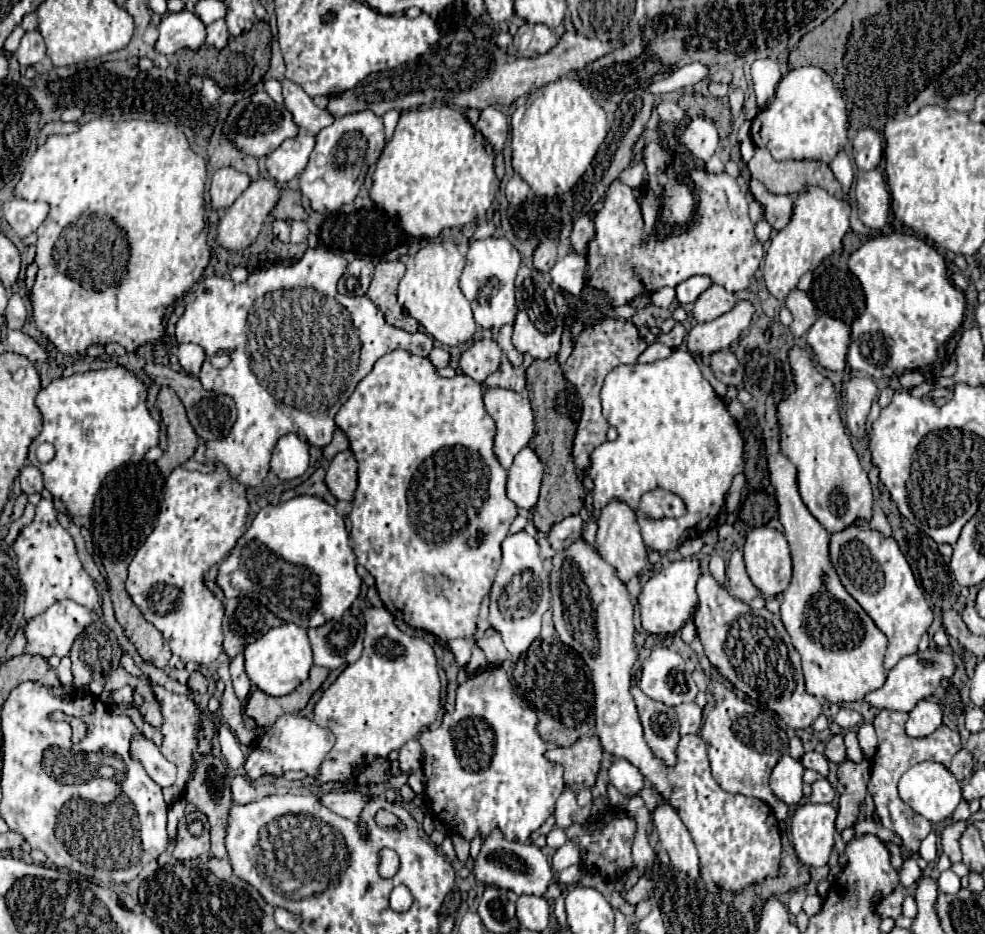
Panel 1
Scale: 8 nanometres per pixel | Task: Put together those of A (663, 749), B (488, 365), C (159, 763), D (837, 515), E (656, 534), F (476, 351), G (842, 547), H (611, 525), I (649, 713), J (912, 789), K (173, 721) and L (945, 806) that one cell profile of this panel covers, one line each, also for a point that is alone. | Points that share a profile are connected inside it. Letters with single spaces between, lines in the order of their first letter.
A I
B F
C
D
E
G
H
J L
K

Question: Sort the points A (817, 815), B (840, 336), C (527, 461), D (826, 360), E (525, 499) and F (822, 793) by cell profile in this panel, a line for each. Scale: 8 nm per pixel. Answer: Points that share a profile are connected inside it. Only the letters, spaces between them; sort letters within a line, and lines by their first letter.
A
B D
C E
F

